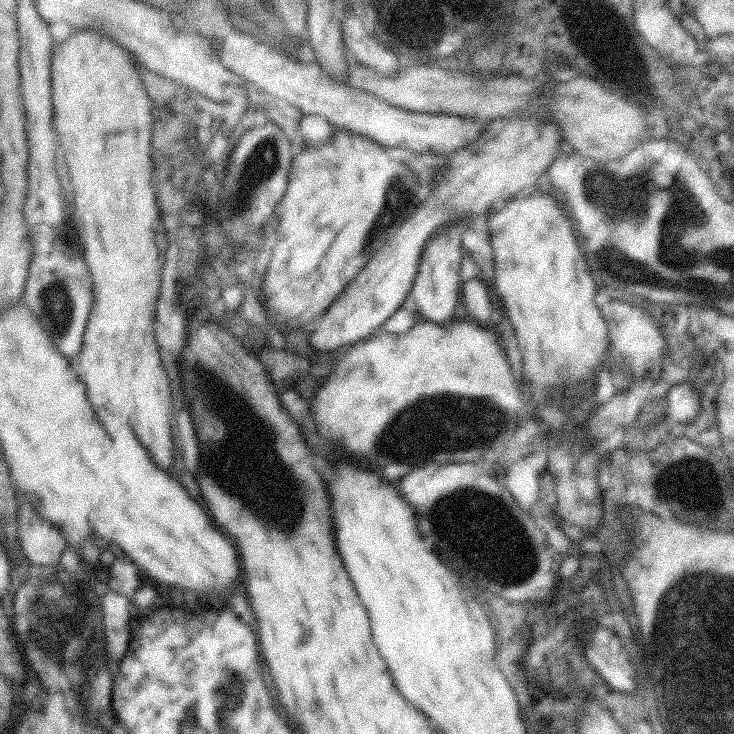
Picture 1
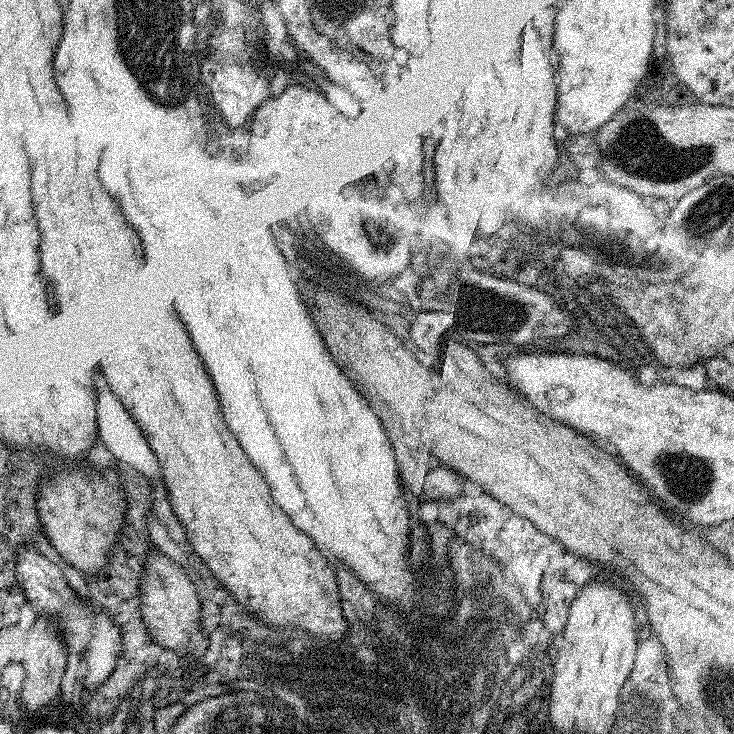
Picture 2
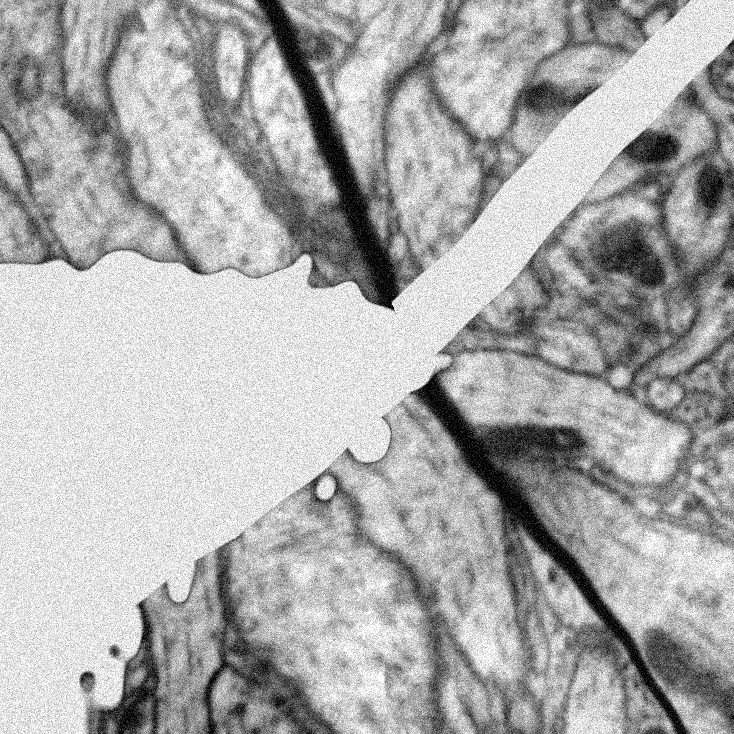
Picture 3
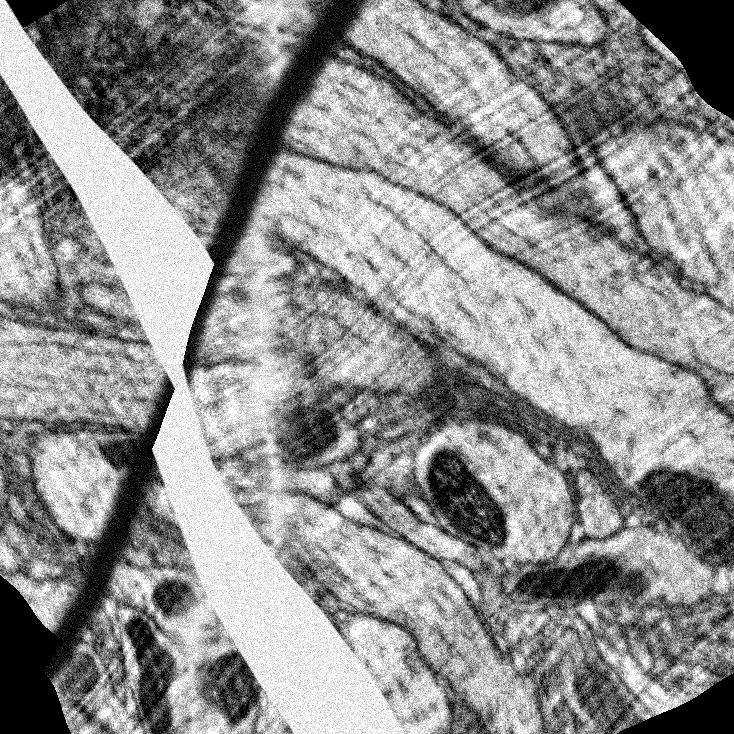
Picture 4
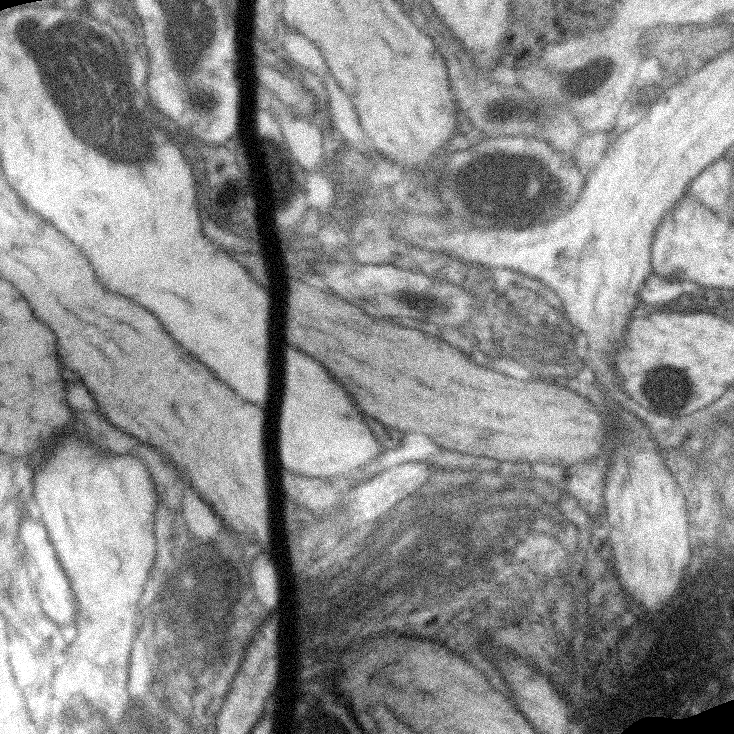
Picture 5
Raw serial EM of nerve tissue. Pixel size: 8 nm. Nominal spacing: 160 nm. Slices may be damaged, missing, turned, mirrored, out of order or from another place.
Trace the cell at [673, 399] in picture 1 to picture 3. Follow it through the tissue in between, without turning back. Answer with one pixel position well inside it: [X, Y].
[663, 394]

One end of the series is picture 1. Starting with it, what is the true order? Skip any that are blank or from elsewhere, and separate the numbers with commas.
1, 3, 4, 2, 5

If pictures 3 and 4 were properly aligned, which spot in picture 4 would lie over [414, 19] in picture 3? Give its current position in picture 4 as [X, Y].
[466, 665]

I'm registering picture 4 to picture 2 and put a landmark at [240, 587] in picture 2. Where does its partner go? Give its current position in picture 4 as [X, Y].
[402, 109]

